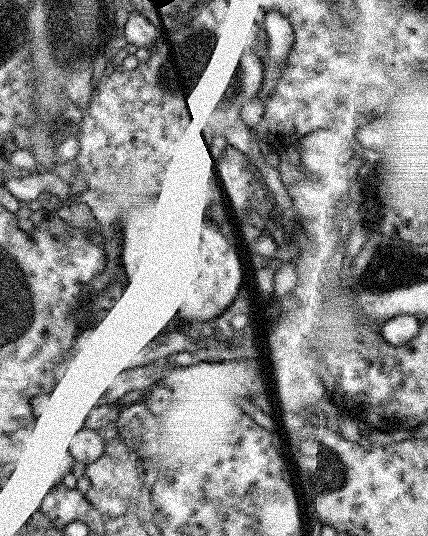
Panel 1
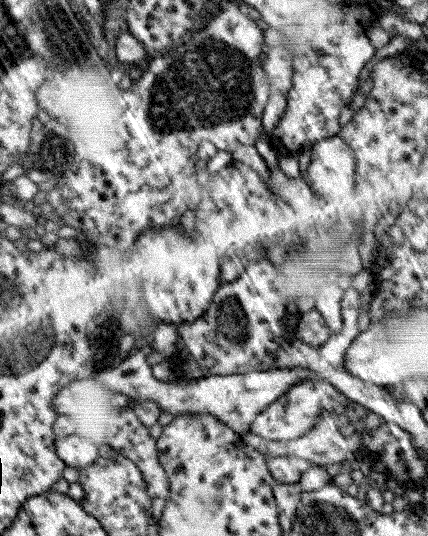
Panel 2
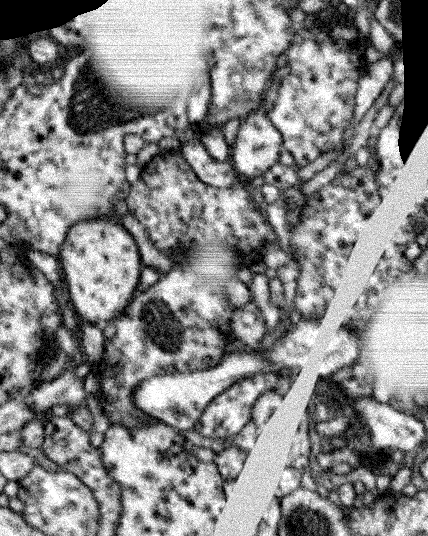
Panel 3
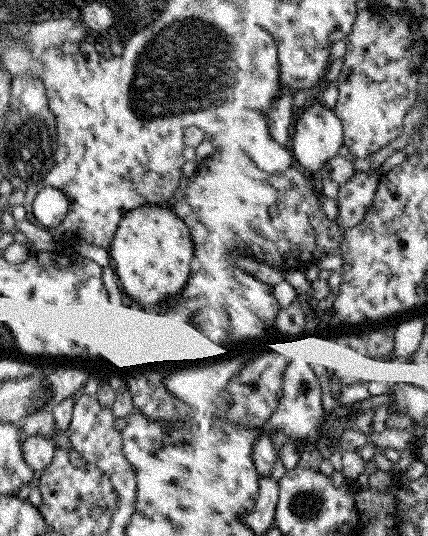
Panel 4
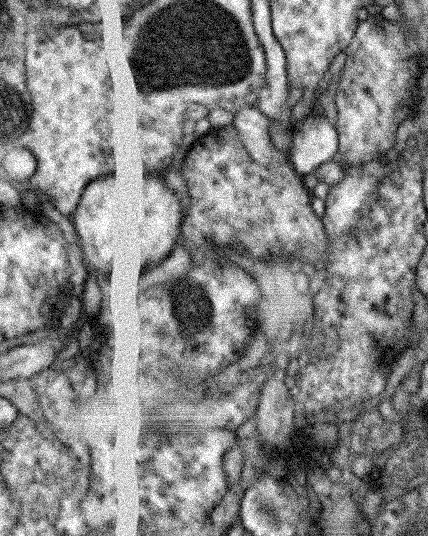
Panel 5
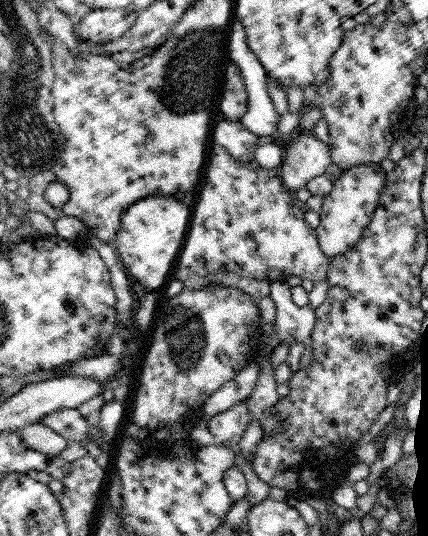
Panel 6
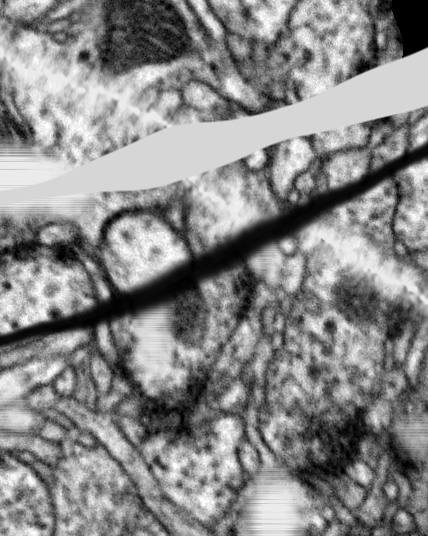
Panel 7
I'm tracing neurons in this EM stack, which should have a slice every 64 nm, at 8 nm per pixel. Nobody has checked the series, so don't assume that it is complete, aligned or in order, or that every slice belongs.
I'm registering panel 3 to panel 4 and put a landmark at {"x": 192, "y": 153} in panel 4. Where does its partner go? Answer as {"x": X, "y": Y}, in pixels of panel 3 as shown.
{"x": 137, "y": 158}

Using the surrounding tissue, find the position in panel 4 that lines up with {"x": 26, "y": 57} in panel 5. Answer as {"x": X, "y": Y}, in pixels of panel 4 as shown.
{"x": 45, "y": 75}

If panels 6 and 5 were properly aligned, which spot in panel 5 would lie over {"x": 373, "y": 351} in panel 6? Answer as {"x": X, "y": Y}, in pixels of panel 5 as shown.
{"x": 364, "y": 342}

